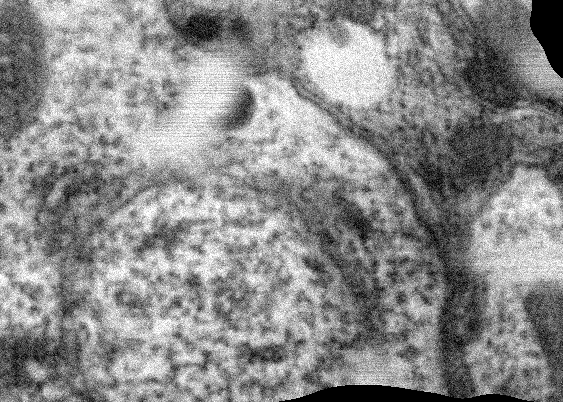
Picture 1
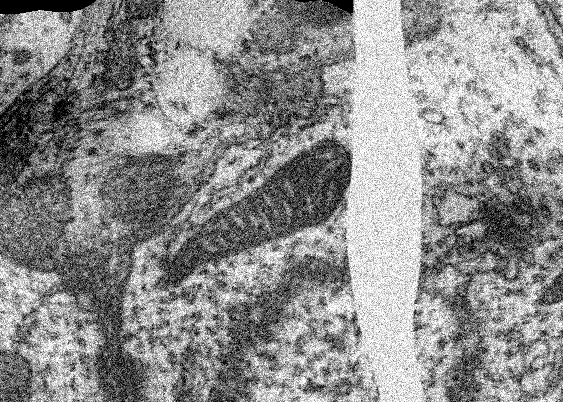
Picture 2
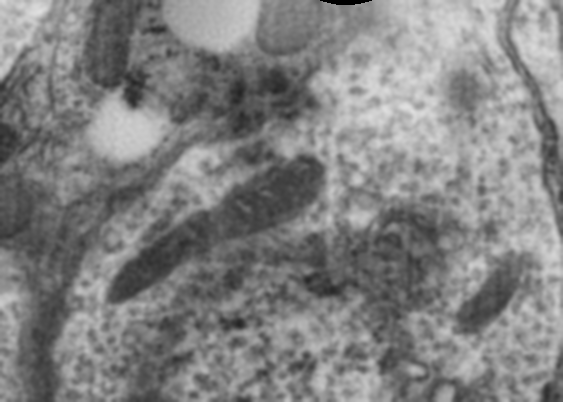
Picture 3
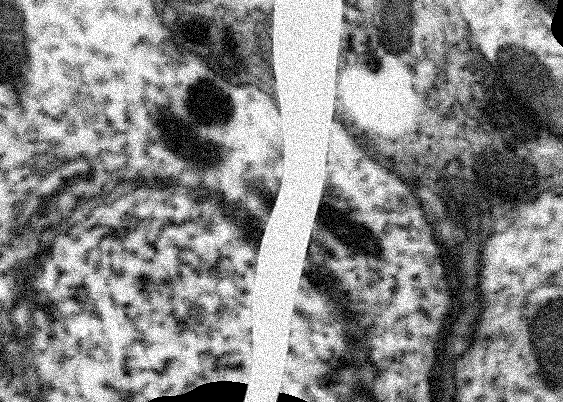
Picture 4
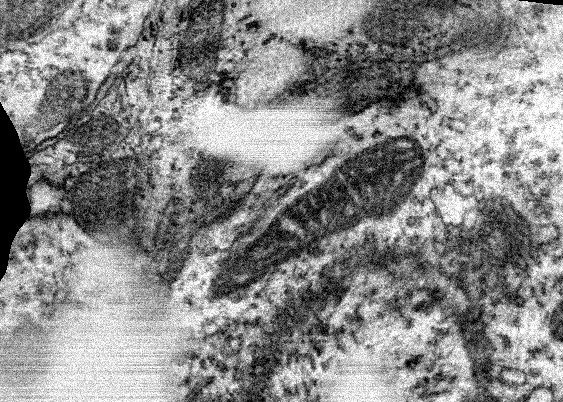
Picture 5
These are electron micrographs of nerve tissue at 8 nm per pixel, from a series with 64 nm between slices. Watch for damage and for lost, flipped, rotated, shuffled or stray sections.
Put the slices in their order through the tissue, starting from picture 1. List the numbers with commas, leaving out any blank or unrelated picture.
1, 4, 3, 5, 2

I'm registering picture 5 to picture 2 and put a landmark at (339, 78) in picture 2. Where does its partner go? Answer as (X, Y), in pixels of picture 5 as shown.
(436, 77)

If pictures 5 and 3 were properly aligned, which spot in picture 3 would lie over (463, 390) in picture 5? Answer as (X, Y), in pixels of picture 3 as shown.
(372, 382)

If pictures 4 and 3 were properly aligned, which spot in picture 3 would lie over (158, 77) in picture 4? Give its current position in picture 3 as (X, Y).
(311, 130)

